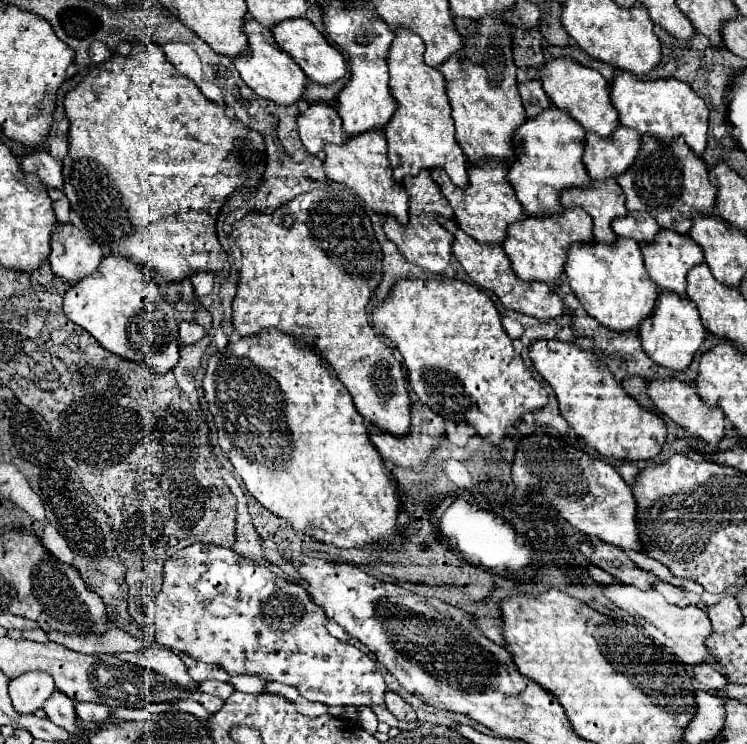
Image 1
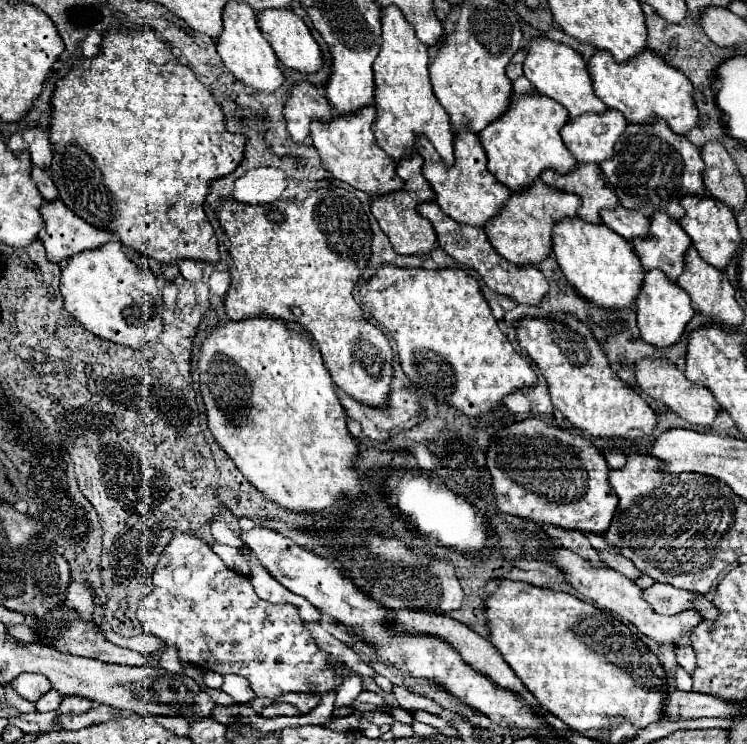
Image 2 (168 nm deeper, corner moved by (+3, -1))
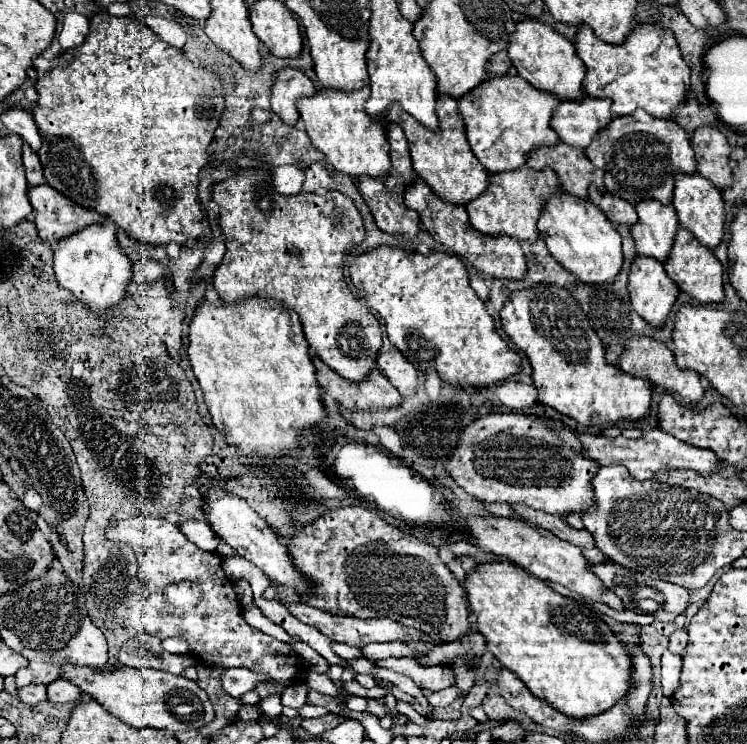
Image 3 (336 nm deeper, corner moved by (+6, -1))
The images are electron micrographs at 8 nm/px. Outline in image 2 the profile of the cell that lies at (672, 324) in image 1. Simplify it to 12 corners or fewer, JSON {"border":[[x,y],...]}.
{"border":[[660,270],[644,274],[636,298],[648,344],[678,342],[694,310]]}

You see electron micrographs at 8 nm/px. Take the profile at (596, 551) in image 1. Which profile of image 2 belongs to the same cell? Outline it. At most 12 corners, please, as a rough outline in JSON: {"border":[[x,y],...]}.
{"border":[[542,526],[564,548],[592,564],[604,564],[586,536],[578,530]]}

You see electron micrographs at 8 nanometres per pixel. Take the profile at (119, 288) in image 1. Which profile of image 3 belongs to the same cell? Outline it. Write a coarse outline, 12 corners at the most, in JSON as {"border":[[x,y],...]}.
{"border":[[109,220],[55,248],[55,276],[113,320],[133,282]]}

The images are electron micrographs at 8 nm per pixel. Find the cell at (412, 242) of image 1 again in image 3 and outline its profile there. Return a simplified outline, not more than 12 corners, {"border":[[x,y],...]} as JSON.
{"border":[[397,124],[387,130],[387,178],[359,178],[375,224],[405,240],[419,234],[419,214],[403,204],[417,180]]}

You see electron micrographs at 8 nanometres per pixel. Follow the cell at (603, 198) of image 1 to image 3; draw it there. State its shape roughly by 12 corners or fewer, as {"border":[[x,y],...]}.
{"border":[[563,146],[529,154],[527,166],[553,168],[563,190],[587,200],[591,184],[605,192],[603,170]]}

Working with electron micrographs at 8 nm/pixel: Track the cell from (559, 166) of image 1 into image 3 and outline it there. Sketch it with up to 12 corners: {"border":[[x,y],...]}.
{"border":[[521,76],[487,78],[459,100],[489,174],[557,146],[561,102]]}

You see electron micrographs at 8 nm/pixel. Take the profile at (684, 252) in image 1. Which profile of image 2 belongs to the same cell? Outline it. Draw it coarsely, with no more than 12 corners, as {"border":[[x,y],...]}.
{"border":[[666,214],[632,240],[644,270],[682,274],[690,236]]}

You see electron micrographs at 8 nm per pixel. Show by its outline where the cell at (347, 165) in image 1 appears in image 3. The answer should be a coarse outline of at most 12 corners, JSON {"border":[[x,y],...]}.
{"border":[[319,90],[297,106],[335,172],[385,178],[385,130],[371,92]]}

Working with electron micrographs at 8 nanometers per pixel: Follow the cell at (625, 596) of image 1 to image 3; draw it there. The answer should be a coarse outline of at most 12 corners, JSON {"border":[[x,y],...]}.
{"border":[[469,518],[473,544],[625,610],[581,548],[523,520]]}

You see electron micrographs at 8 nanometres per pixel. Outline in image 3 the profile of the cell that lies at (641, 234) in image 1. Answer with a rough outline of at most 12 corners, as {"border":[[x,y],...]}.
{"border":[[593,192],[597,206],[613,226],[633,226],[637,212],[615,194]]}

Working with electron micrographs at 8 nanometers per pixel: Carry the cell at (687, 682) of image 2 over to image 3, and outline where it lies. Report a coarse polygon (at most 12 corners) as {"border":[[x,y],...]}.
{"border":[[667,650],[663,654],[661,684],[671,698],[681,686],[681,656]]}

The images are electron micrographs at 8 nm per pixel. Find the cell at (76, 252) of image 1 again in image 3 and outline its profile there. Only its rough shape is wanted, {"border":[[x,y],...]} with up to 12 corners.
{"border":[[47,184],[29,188],[39,238],[51,246],[105,216]]}

